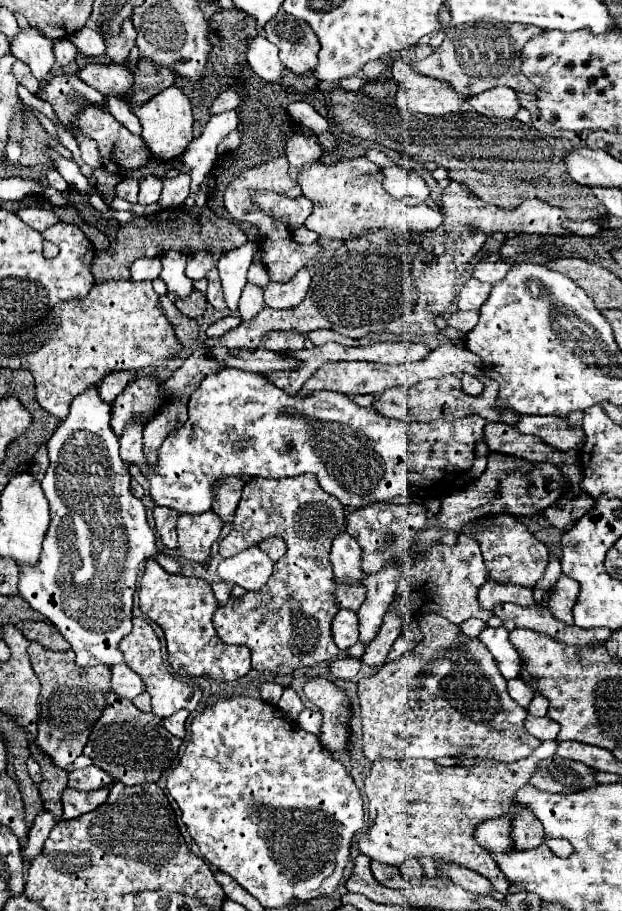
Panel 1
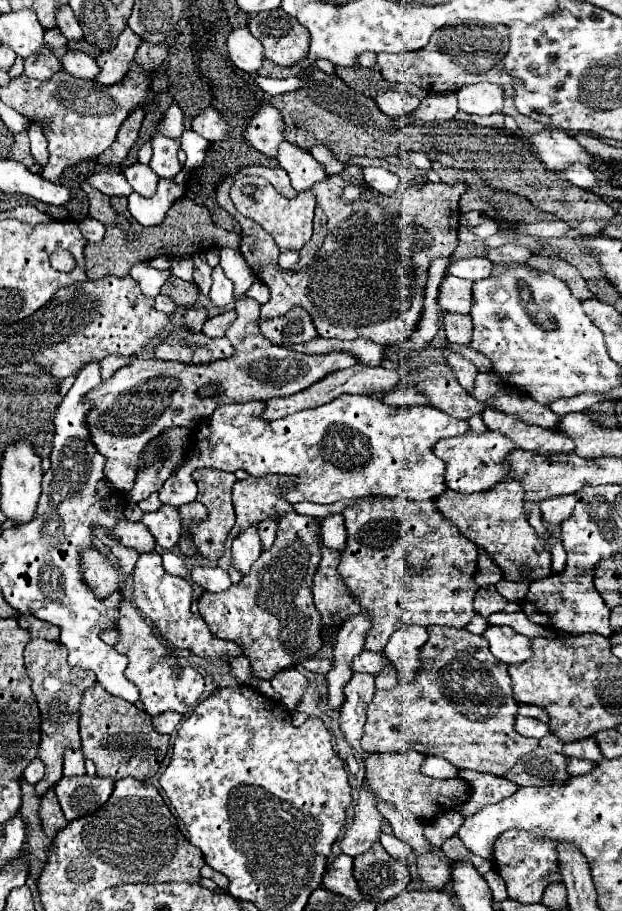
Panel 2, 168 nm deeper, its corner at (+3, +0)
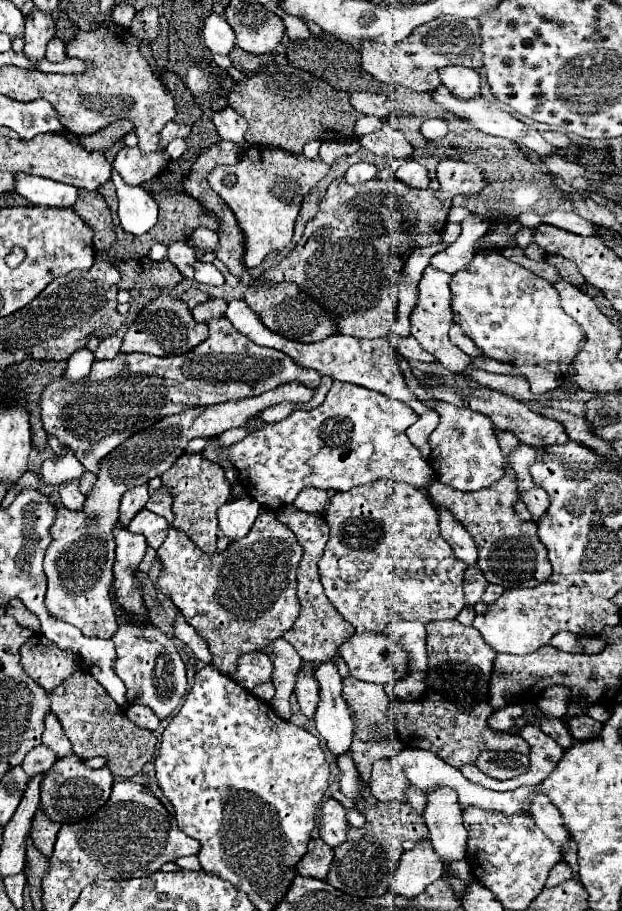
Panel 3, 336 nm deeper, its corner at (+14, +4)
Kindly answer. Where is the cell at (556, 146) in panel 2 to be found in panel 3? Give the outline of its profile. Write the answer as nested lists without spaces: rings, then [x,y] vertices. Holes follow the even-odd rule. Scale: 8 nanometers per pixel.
[[[445,86],[435,88],[431,92],[431,98],[453,116],[467,120],[475,130],[491,136],[501,136],[501,138],[511,138],[513,142],[521,142],[523,130],[527,128],[521,120],[517,120],[509,112],[499,110],[497,106],[489,106],[489,100],[485,98],[457,100],[453,92]]]

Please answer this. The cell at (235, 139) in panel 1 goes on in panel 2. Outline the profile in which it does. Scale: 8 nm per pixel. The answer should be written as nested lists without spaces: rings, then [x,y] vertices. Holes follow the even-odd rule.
[[[208,106],[192,120],[192,130],[204,136],[208,142],[222,142],[224,138],[228,138],[228,122],[214,106]]]

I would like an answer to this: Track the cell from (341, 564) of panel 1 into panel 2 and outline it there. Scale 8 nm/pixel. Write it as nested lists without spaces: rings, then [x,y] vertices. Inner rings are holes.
[[[334,514],[334,516],[328,516],[322,520],[322,542],[326,548],[332,548],[336,552],[344,552],[346,548],[346,526],[344,526],[344,520],[342,520],[342,514]]]

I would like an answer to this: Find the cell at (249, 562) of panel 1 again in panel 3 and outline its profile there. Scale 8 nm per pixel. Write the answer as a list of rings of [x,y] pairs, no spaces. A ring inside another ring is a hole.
[[[249,496],[241,498],[241,500],[229,500],[217,512],[221,532],[229,540],[239,540],[253,526],[253,522],[255,522],[255,518],[259,514],[259,508],[261,506]]]

